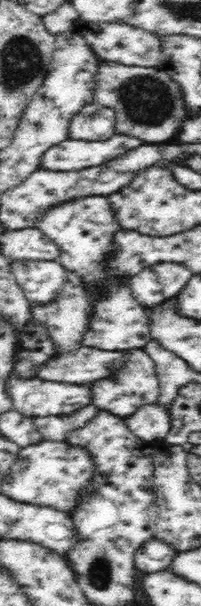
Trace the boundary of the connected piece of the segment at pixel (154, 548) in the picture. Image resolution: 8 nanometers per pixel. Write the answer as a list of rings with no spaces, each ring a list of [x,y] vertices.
[[[156,537],[146,541],[140,546],[134,555],[134,564],[140,571],[156,573],[164,571],[172,565],[172,559],[176,557],[177,550],[170,544],[164,543]]]

